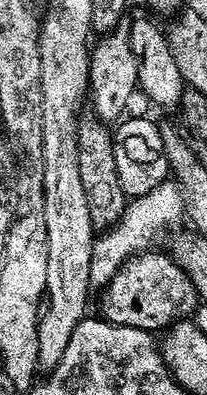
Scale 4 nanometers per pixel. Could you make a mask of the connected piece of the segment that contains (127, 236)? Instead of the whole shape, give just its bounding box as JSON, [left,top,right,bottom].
[89,181,185,288]

